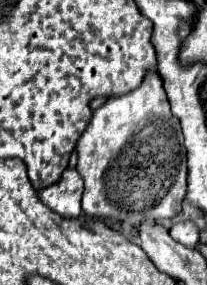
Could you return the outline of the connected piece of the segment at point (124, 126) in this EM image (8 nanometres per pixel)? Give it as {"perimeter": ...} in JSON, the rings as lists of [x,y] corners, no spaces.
{"perimeter":[[[148,73],[136,91],[110,97],[96,109],[76,153],[78,171],[66,169],[60,183],[38,191],[40,201],[60,217],[76,219],[84,211],[88,217],[114,217],[136,227],[144,221],[162,221],[178,215],[186,195],[186,147],[180,119],[172,115],[158,75]]]}

